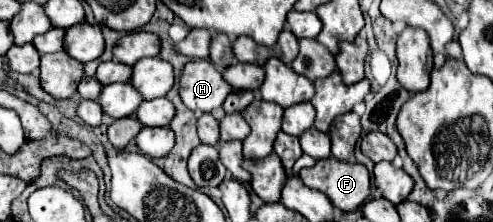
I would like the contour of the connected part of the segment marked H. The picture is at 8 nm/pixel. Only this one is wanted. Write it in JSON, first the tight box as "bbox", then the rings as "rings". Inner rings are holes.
{"bbox":[180,59,232,113],"rings":[[[206,59],[186,63],[180,75],[180,97],[194,113],[212,113],[222,107],[230,91],[232,87],[224,81],[222,73]]]}

